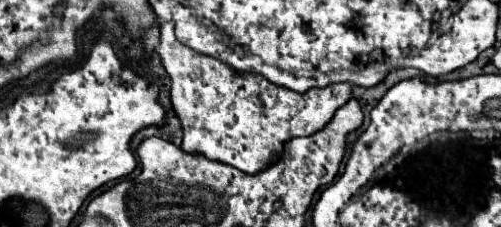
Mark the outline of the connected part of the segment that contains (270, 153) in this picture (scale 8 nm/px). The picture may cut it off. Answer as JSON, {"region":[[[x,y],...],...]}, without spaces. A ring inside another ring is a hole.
{"region":[[[165,21],[161,25],[159,55],[161,55],[161,63],[165,71],[171,77],[171,101],[183,125],[183,149],[187,153],[205,155],[205,159],[231,165],[247,175],[257,175],[263,171],[263,167],[273,165],[277,157],[281,157],[283,145],[289,139],[307,137],[307,135],[321,131],[333,119],[335,111],[353,97],[351,83],[335,83],[335,85],[327,85],[321,89],[311,89],[307,93],[295,93],[287,87],[273,85],[261,75],[241,73],[215,57],[201,55],[189,49],[187,45],[179,43],[173,33],[171,21]]]}

